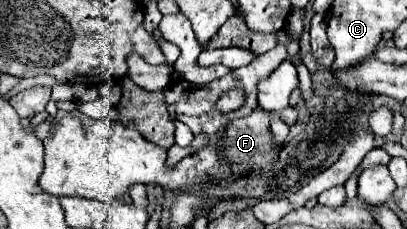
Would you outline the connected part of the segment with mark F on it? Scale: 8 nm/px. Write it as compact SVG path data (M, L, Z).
M256 107L252 115L234 119L226 125L224 137L214 147L186 155L176 165L168 165L168 151L146 141L136 129L128 129L112 119L90 119L78 110L59 111L51 123L50 135L44 139L44 173L40 187L58 197L84 197L112 203L128 197L128 189L136 183L166 187L174 193L188 191L196 185L212 181L212 177L228 179L248 171L260 173L278 161L278 143L270 129L270 113Z

